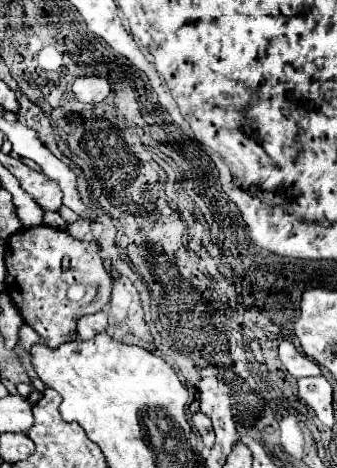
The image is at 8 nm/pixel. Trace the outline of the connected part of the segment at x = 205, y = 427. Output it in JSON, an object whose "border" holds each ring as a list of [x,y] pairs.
{"border":[[[201,411],[193,413],[191,419],[193,419],[193,425],[197,427],[197,431],[201,433],[201,439],[205,443],[205,447],[211,447],[213,441],[215,441],[215,433],[213,433],[213,427],[211,427],[211,419],[205,413],[201,413]]]}

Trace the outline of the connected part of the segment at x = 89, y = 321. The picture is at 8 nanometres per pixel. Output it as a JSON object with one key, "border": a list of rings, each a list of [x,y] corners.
{"border":[[[103,311],[93,313],[93,315],[85,315],[77,325],[77,335],[81,339],[93,339],[97,333],[105,331],[107,325],[109,325],[107,323],[107,315]]]}

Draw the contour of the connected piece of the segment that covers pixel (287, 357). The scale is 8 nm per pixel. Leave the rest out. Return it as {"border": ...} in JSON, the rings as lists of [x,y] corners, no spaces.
{"border":[[[283,341],[279,345],[279,359],[285,365],[285,369],[297,379],[321,375],[321,367],[313,359],[309,359],[307,355],[299,353],[291,341]]]}

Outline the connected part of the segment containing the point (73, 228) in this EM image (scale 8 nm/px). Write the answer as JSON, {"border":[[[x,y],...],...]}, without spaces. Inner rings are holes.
{"border":[[[85,219],[69,225],[69,233],[75,237],[75,239],[81,239],[81,241],[93,241],[93,225]]]}

